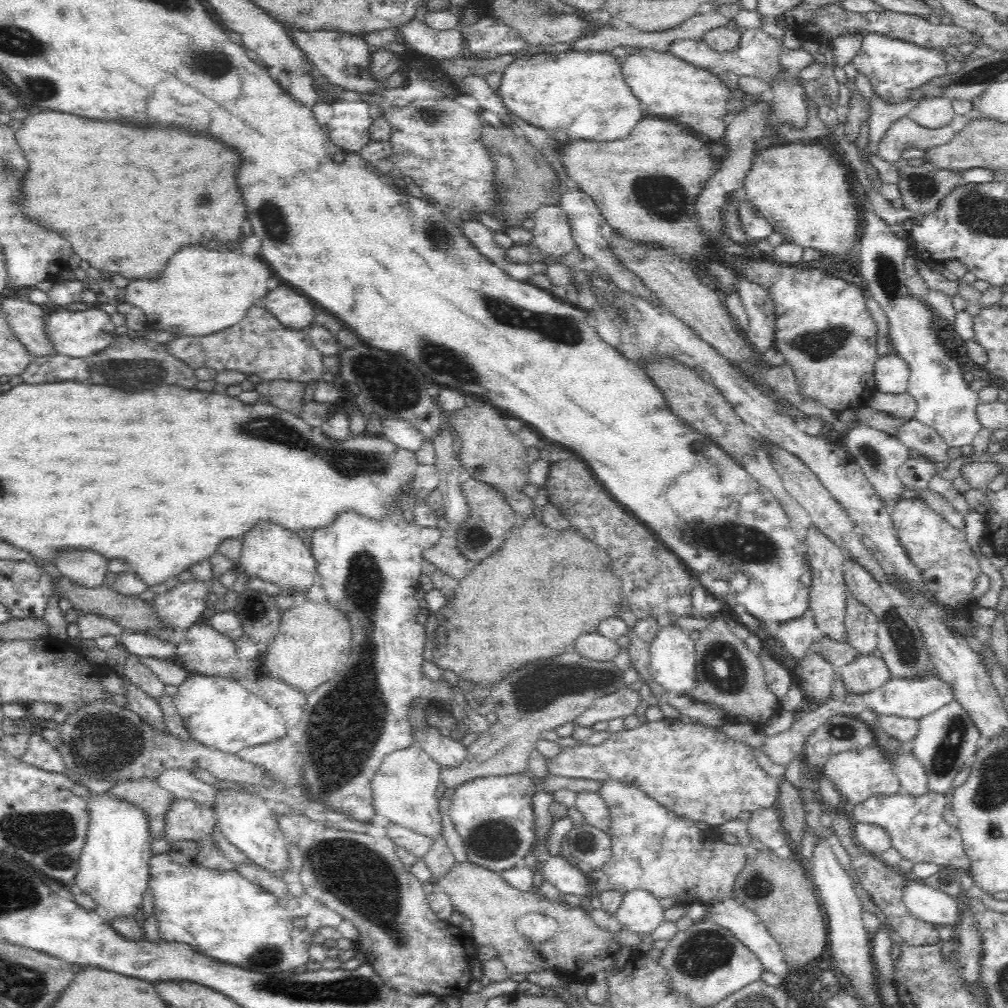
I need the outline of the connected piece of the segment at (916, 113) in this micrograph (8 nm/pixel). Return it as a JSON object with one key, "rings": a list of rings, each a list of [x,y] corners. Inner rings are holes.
{"rings":[[[934,96],[920,102],[907,114],[916,124],[936,129],[948,126],[955,116],[952,100],[945,96]]]}

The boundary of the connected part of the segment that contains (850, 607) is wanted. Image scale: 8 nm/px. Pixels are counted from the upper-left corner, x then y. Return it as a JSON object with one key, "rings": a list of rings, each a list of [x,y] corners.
{"rings":[[[850,591],[846,597],[845,630],[846,640],[859,654],[867,654],[877,648],[877,618]]]}

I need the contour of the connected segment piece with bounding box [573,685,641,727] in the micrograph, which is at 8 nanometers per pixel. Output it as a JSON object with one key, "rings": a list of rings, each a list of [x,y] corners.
{"rings":[[[638,686],[622,688],[597,698],[586,712],[577,716],[573,723],[578,726],[592,727],[596,722],[614,720],[614,718],[626,718],[635,714],[636,707],[640,704],[641,696]]]}

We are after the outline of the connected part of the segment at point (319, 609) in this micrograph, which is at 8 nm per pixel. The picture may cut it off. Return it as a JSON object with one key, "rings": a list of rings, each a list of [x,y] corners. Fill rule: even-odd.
{"rings":[[[302,600],[282,611],[279,630],[264,652],[262,670],[282,679],[292,688],[310,694],[310,690],[334,678],[348,660],[351,644],[352,630],[346,614],[328,601],[315,603]]]}

